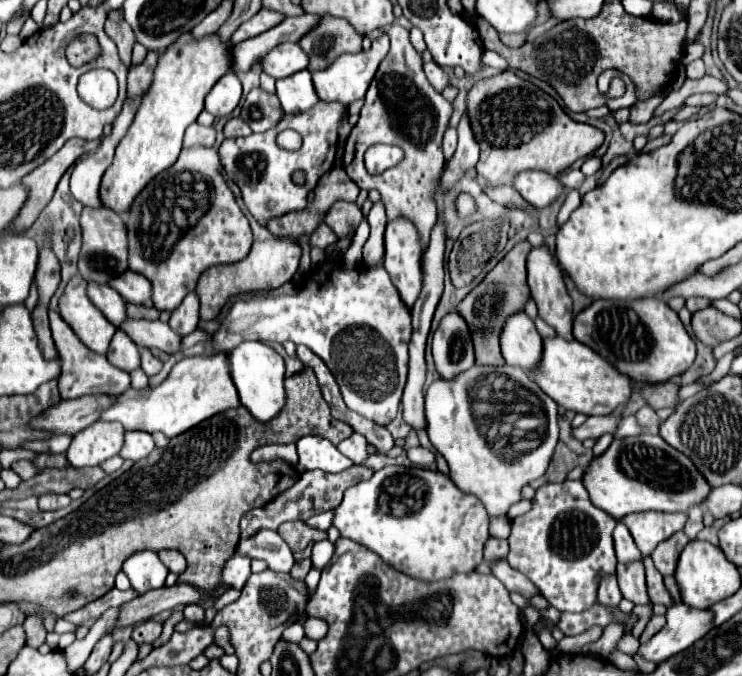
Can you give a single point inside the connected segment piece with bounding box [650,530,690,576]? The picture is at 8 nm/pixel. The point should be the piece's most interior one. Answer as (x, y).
(665, 556)

